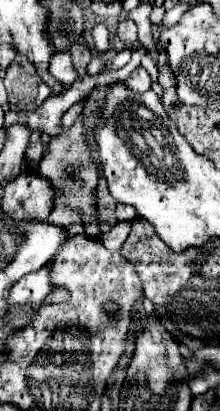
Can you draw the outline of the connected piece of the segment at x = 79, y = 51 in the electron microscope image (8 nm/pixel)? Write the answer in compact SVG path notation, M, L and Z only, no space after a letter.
M76 41L72 47L70 47L70 53L74 57L74 67L78 69L80 77L86 77L86 65L90 63L90 57L92 57L92 49L88 45L84 45L82 41Z

